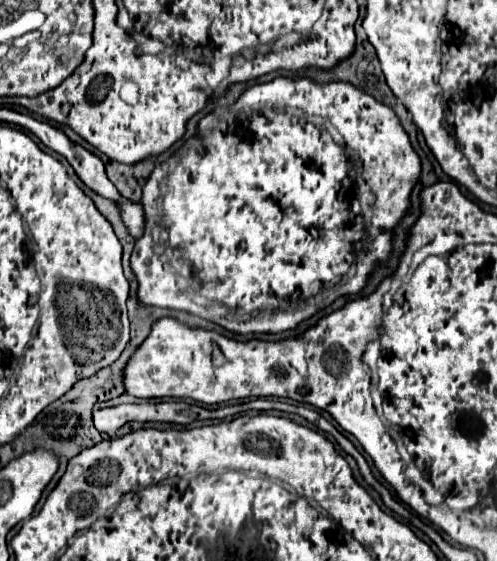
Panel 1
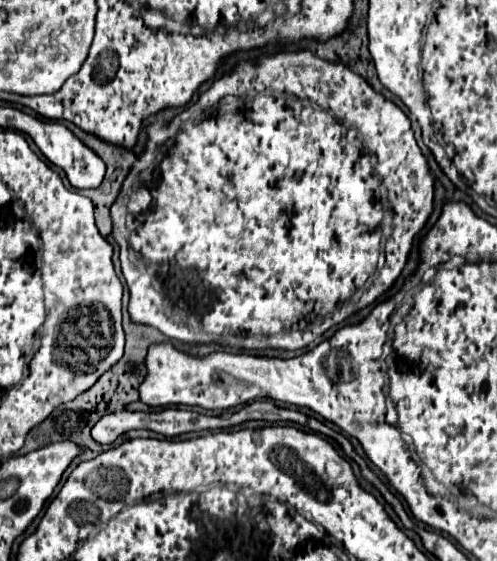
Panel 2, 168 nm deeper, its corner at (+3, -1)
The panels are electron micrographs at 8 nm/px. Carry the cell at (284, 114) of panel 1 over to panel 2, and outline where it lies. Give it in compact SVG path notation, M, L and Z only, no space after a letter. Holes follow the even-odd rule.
M310 51L268 55L258 61L240 63L230 75L224 75L222 79L214 81L212 87L200 95L198 103L190 105L178 117L182 117L182 123L180 123L182 131L178 135L174 135L174 139L172 139L172 123L170 123L170 127L152 125L148 129L150 139L148 139L146 151L154 154L141 154L133 163L131 170L144 171L138 173L138 179L132 179L128 175L128 179L122 187L122 195L120 195L118 203L112 207L114 217L118 215L122 205L124 205L124 209L128 209L128 215L124 217L124 231L118 231L118 225L116 225L114 237L118 239L118 243L122 247L120 261L122 261L122 275L130 289L128 311L130 311L132 321L152 325L152 327L160 329L166 337L180 339L184 343L210 343L212 341L212 343L230 345L236 349L298 351L298 349L310 345L316 337L320 337L332 325L344 321L358 309L370 305L378 295L382 295L396 281L396 277L404 269L404 263L412 249L414 237L420 233L420 229L426 225L426 221L432 213L434 179L430 175L426 157L422 155L420 147L416 145L414 131L410 127L410 119L404 115L404 111L400 107L396 107L392 101L388 101L380 93L376 93L360 75L356 75L354 71L350 71L344 65L334 65L324 59L318 59ZM212 93L226 93L226 95L222 95L218 101L212 101L214 99ZM378 181L386 189L388 209L394 211L394 223L392 223L394 227L392 227L392 235L386 239L386 245L384 245L384 265L380 267L380 275L376 271L378 271L378 253L380 253L382 211L374 205L374 187L378 187L376 185Z

